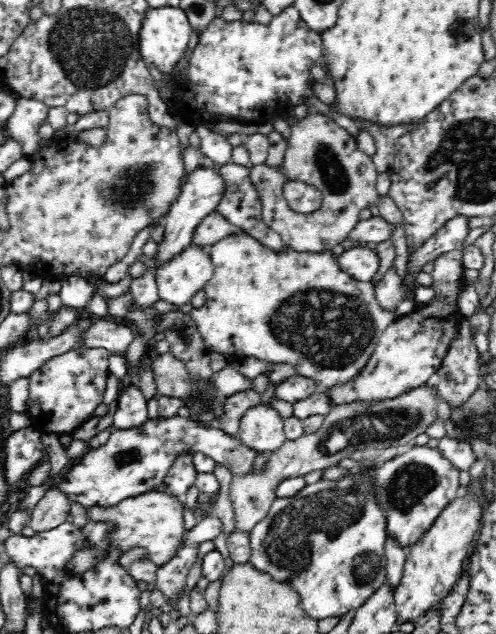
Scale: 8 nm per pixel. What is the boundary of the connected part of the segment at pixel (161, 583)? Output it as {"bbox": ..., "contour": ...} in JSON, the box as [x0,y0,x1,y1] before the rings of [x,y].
{"bbox":[156,545,201,601],"contour":[[[197,545],[181,548],[163,567],[159,567],[156,586],[164,593],[168,600],[178,601],[178,595],[186,584],[186,577],[190,567],[199,558],[201,548]]]}

